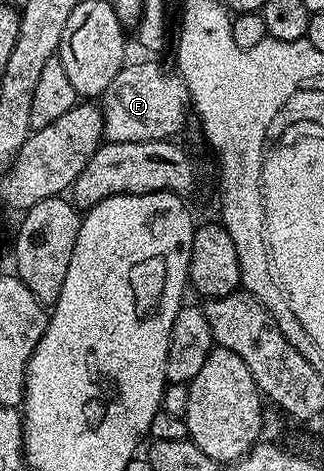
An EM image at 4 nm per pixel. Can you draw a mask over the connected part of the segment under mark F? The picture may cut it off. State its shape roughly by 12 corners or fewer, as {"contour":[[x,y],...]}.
{"contour":[[124,63],[101,97],[104,141],[178,137],[183,77]]}

